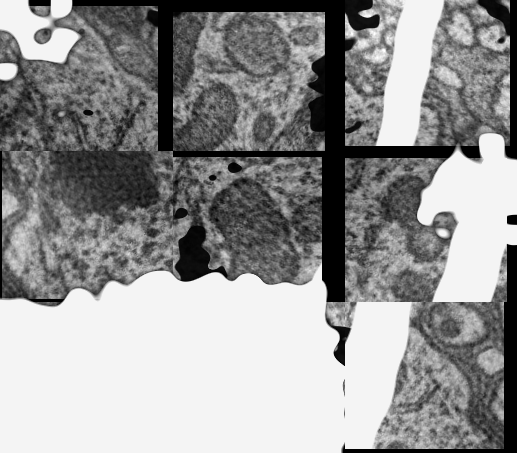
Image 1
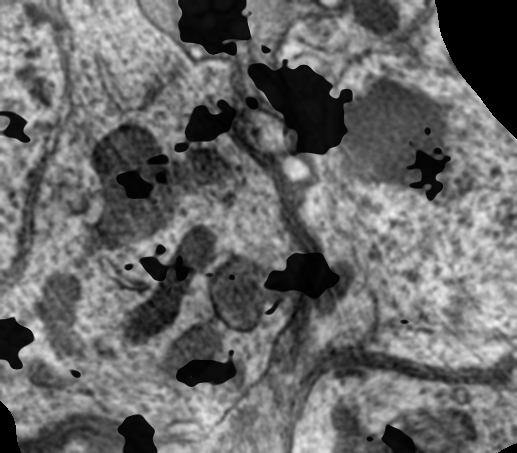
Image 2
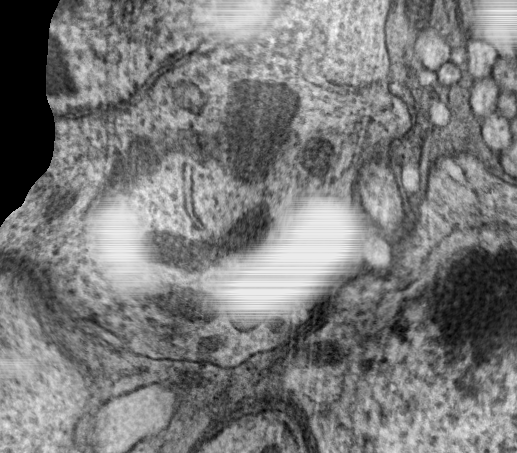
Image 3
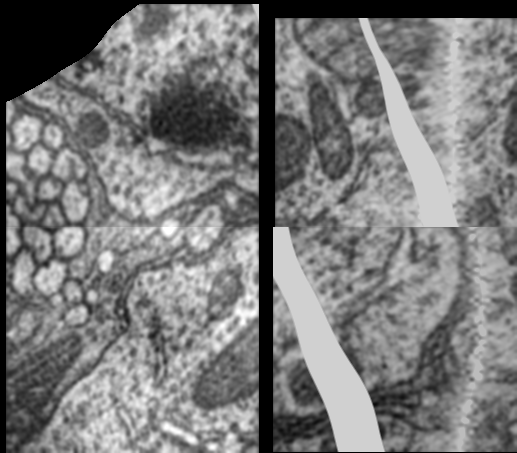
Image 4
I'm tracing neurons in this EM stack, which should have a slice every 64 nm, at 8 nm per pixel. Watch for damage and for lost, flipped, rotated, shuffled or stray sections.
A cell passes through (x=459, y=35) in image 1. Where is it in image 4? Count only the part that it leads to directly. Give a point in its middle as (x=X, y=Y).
(x=67, y=240)

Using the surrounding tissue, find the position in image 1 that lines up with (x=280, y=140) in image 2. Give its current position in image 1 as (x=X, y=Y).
(x=482, y=333)

